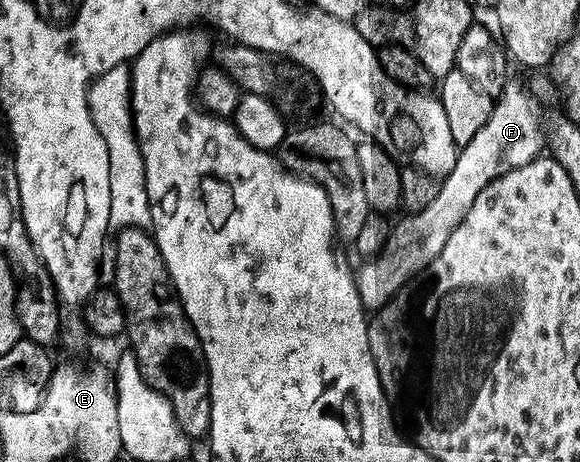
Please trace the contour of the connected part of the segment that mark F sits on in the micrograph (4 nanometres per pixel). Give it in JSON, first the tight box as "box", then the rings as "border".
{"box":[355,79,546,311],"border":[[[516,79],[509,80],[502,94],[495,98],[492,114],[482,131],[470,139],[470,143],[459,146],[454,167],[439,182],[436,198],[426,203],[422,211],[408,213],[400,222],[391,226],[384,249],[377,257],[365,260],[361,269],[355,270],[358,295],[365,310],[379,311],[411,277],[431,266],[432,260],[446,247],[446,239],[462,223],[466,211],[478,199],[478,191],[494,179],[514,171],[514,167],[526,167],[546,149],[546,125],[540,121],[540,105],[532,93]]]}

